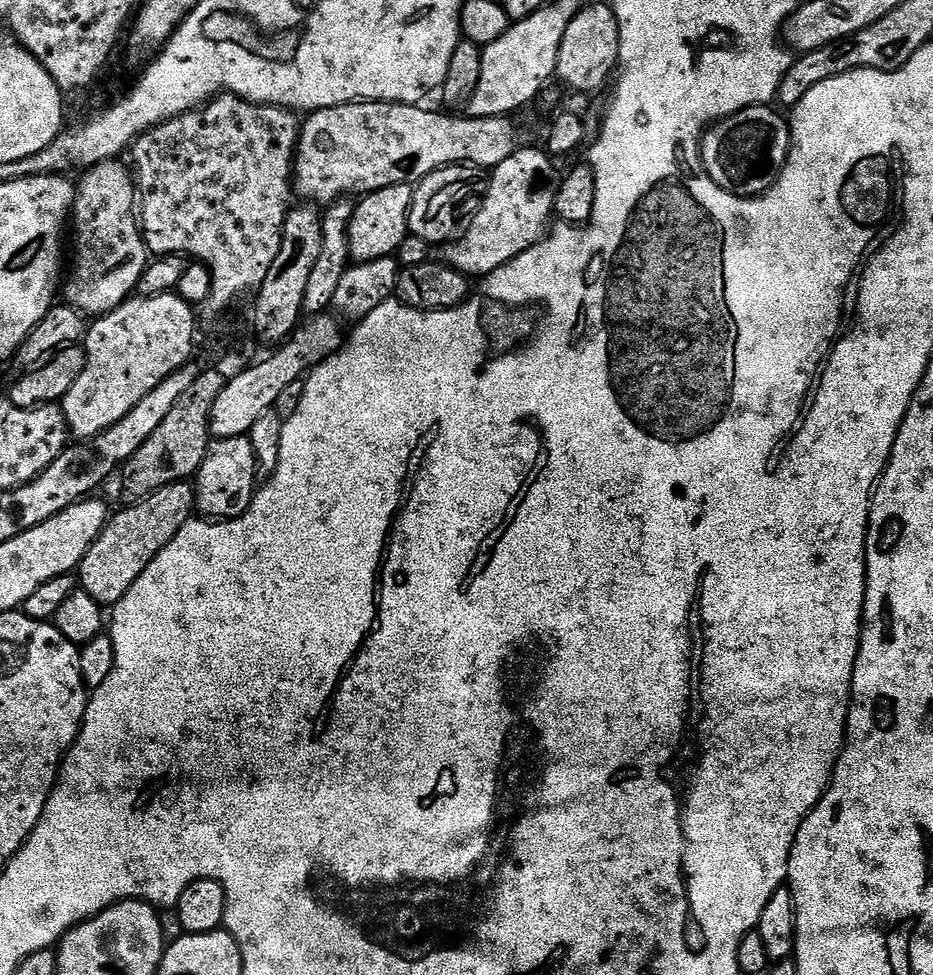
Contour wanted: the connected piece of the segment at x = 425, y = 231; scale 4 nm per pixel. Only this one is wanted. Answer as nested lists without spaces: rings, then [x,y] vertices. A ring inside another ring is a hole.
[[[452,164],[430,173],[425,180],[415,185],[408,215],[409,233],[418,238],[426,238],[426,242],[433,246],[447,245],[461,231],[462,225],[471,221],[484,205],[489,179],[489,169],[468,164]]]

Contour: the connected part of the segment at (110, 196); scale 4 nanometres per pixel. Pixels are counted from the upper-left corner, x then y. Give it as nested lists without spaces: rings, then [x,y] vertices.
[[[114,159],[94,164],[75,185],[70,232],[76,235],[76,269],[62,292],[65,303],[92,318],[112,312],[129,299],[150,263],[138,219],[138,185],[129,165],[120,163],[124,162]]]

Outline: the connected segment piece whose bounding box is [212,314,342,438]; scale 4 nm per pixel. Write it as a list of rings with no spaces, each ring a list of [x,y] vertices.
[[[332,314],[309,315],[301,323],[300,327],[288,337],[287,341],[273,351],[276,353],[269,360],[264,360],[261,364],[254,365],[253,368],[252,365],[245,366],[242,374],[238,374],[234,379],[228,381],[227,386],[222,390],[222,394],[218,394],[218,402],[214,402],[214,410],[212,411],[213,437],[234,438],[235,436],[248,436],[254,422],[258,422],[258,418],[262,418],[266,413],[275,409],[278,398],[282,395],[282,390],[286,390],[286,386],[301,383],[309,370],[323,362],[324,357],[331,356],[332,353],[339,350],[342,343],[342,332],[340,336],[339,324],[341,321],[335,315],[332,315],[333,317],[330,315]]]

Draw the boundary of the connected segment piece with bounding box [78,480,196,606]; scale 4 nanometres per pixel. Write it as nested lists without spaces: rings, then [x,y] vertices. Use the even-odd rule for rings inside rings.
[[[179,480],[170,486],[155,489],[137,504],[124,508],[113,515],[90,546],[89,552],[78,567],[78,584],[102,606],[115,606],[138,582],[142,570],[154,562],[154,558],[182,530],[196,508],[196,489],[188,480]]]

